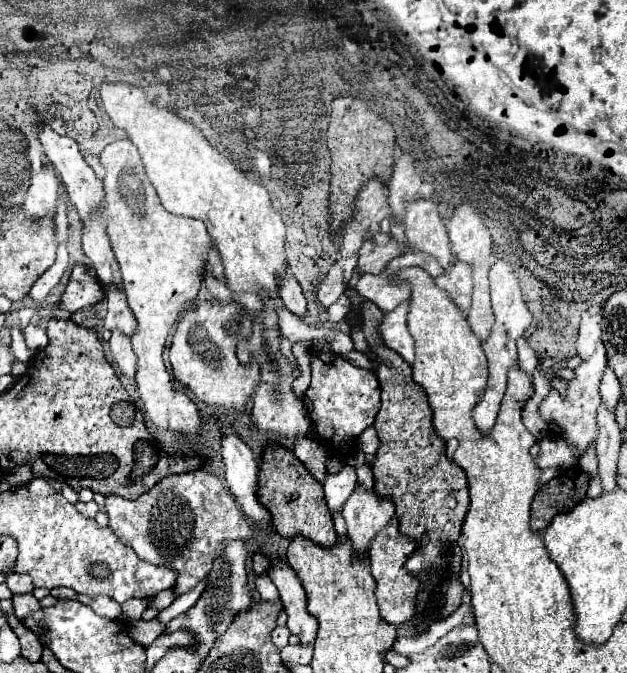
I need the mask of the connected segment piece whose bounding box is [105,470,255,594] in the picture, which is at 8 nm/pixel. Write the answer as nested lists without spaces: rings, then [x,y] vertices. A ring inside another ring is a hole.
[[[207,470],[167,476],[135,500],[109,494],[105,508],[109,514],[109,528],[129,544],[141,560],[179,572],[175,582],[177,594],[189,592],[207,576],[227,540],[245,542],[255,534],[255,528],[241,512],[225,482]]]

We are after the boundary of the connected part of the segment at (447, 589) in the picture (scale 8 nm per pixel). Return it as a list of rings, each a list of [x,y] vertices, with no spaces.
[[[345,290],[359,314],[361,328],[353,328],[351,338],[355,350],[369,354],[373,350],[381,364],[375,376],[381,386],[381,410],[375,416],[375,430],[379,436],[379,450],[371,464],[375,476],[375,490],[379,496],[389,494],[395,502],[397,516],[401,520],[401,532],[419,542],[419,550],[407,560],[407,570],[433,568],[427,590],[419,594],[419,612],[437,614],[439,618],[449,616],[457,606],[461,606],[463,586],[459,582],[463,550],[457,544],[461,526],[469,508],[469,490],[465,472],[445,456],[445,442],[437,436],[433,428],[433,412],[427,402],[425,390],[411,378],[411,366],[393,350],[381,344],[377,326],[383,320],[383,312],[363,300],[357,290]]]

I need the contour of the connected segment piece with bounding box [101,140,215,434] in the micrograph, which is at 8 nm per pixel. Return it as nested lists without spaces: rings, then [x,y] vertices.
[[[131,140],[111,142],[101,152],[101,164],[107,170],[107,176],[103,180],[103,214],[107,222],[107,234],[121,268],[129,308],[133,310],[133,316],[137,320],[131,342],[137,356],[135,380],[145,406],[145,414],[157,428],[183,434],[199,434],[201,418],[197,406],[181,388],[173,384],[173,378],[163,364],[163,350],[171,328],[193,304],[201,290],[207,254],[211,248],[215,248],[213,238],[209,236],[201,220],[169,214],[161,206],[159,196],[149,184],[139,152]]]

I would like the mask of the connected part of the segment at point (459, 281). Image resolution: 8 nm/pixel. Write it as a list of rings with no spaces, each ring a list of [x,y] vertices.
[[[457,262],[447,274],[435,278],[437,286],[447,290],[451,294],[451,298],[455,300],[455,304],[467,312],[471,308],[471,294],[473,294],[473,276],[471,276],[471,268],[469,264],[461,264]]]

